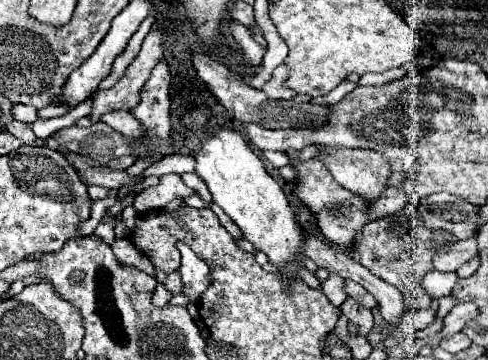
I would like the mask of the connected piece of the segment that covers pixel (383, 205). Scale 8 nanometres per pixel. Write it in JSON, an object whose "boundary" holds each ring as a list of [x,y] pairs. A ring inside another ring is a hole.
{"boundary":[[[389,187],[382,196],[370,206],[369,221],[384,218],[403,209],[409,203],[404,191],[397,187]]]}

